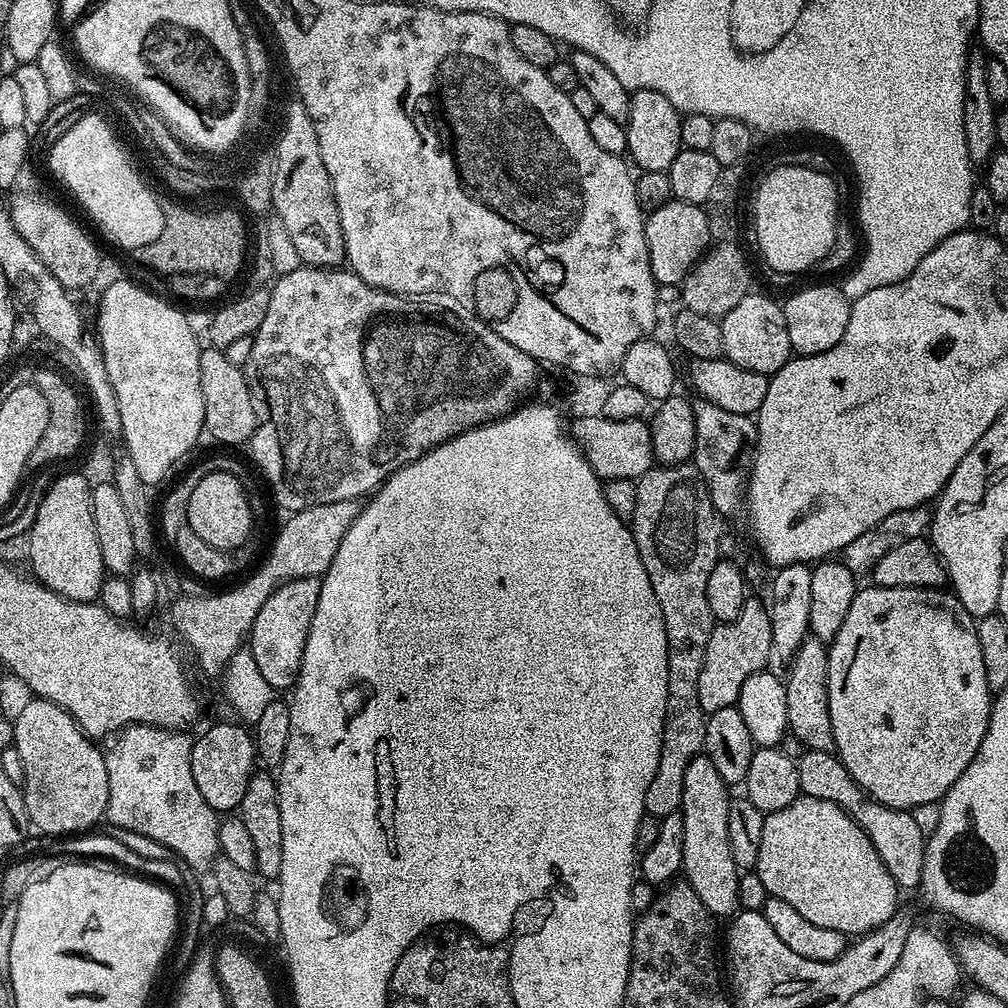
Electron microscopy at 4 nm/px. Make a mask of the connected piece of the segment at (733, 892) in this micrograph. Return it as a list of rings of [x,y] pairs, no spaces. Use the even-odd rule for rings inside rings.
[[[706,755],[694,757],[690,766],[686,766],[686,778],[682,781],[682,854],[684,855],[683,879],[702,898],[702,906],[717,917],[736,916],[738,902],[738,882],[740,869],[734,862],[730,850],[730,786],[718,774],[714,762]]]

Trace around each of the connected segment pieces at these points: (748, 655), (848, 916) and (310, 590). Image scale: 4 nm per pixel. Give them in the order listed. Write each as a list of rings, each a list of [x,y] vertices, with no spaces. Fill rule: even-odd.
[[[749,598],[742,606],[738,618],[725,624],[717,623],[710,634],[710,642],[706,642],[706,658],[702,658],[702,670],[698,674],[698,702],[705,714],[714,710],[731,708],[740,697],[742,682],[750,678],[750,674],[758,674],[769,667],[768,659],[773,659],[772,639],[770,638],[770,614],[767,603],[762,599]]]
[[[801,794],[796,797],[794,802],[790,802],[790,806],[765,815],[762,826],[762,846],[758,846],[758,862],[754,871],[758,874],[758,878],[762,878],[762,886],[766,886],[769,896],[782,898],[782,902],[786,902],[791,908],[798,910],[798,914],[802,914],[802,918],[806,918],[806,922],[814,922],[814,926],[826,926],[826,930],[838,930],[848,938],[861,937],[882,926],[896,913],[898,907],[896,883],[894,878],[890,878],[890,870],[886,870],[882,858],[878,858],[878,850],[874,850],[874,842],[870,842],[870,838],[866,838],[864,831],[834,802],[822,802],[822,798],[810,798]]]
[[[307,576],[301,580],[291,580],[278,586],[274,594],[270,594],[266,602],[262,602],[262,610],[258,610],[258,618],[254,618],[246,648],[251,652],[259,673],[275,690],[291,690],[296,686],[319,593],[319,579]]]

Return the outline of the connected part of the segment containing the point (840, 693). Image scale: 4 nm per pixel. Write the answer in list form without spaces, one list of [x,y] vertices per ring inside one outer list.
[[[861,587],[854,602],[850,602],[850,611],[846,613],[846,622],[842,630],[830,641],[828,649],[828,709],[830,726],[834,734],[835,753],[850,770],[850,778],[862,786],[862,790],[891,808],[911,810],[923,804],[935,804],[958,782],[962,770],[970,766],[978,746],[988,729],[988,719],[992,713],[993,693],[986,686],[986,666],[982,666],[982,646],[978,646],[976,633],[977,621],[962,606],[962,602],[951,591],[940,588],[878,588]]]

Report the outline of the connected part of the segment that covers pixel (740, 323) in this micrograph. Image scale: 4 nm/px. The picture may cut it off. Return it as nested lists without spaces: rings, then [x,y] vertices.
[[[749,294],[742,298],[738,306],[720,320],[720,329],[724,356],[740,368],[771,377],[773,372],[786,366],[786,362],[794,355],[790,346],[790,334],[786,334],[783,307],[779,303],[775,304],[768,296]]]

